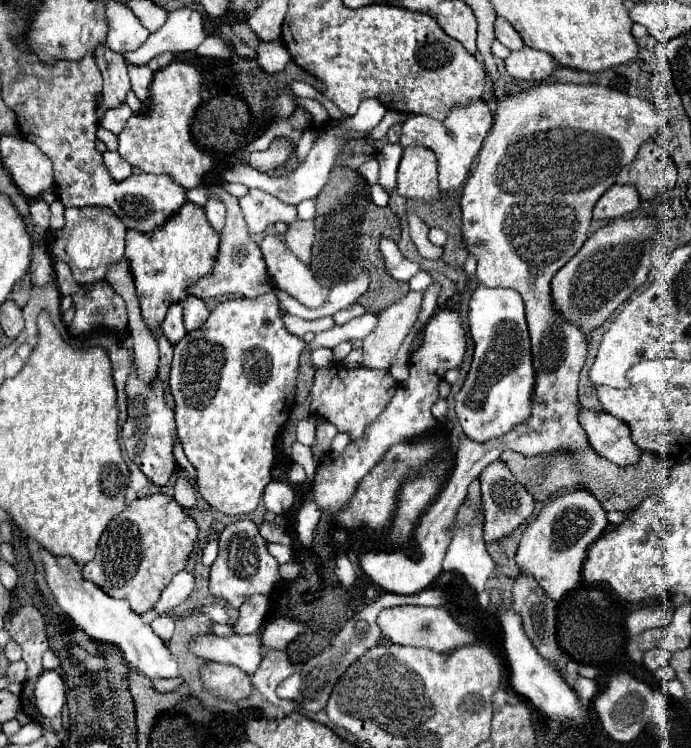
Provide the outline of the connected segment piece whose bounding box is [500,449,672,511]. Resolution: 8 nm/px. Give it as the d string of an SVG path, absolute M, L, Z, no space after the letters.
M594 449L588 453L576 453L576 455L544 455L544 457L524 457L520 453L504 451L500 459L506 463L506 467L512 471L512 475L526 487L526 491L534 497L534 501L544 501L552 497L560 489L576 489L584 487L588 489L598 501L602 501L602 507L606 511L632 511L636 509L656 487L660 477L668 473L672 467L672 461L666 457L660 457L658 453L644 451L640 457L640 463L632 467L618 467L602 457L596 455Z

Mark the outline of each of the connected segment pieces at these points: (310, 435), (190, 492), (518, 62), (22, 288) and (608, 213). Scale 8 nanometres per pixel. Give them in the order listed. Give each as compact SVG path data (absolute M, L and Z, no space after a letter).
M314 415L298 421L296 433L298 433L298 441L304 445L312 445L314 443L314 431L316 431L316 419Z
M176 463L176 473L174 473L174 499L184 507L184 509L192 509L196 503L196 489L192 485L192 481L186 477L186 473L182 471L182 467Z
M532 47L512 51L510 57L504 61L504 65L506 65L506 71L510 73L510 77L514 77L518 81L548 79L558 67L550 53L538 51L538 49L532 49Z
M26 273L12 289L10 293L10 299L18 305L18 307L24 307L28 297L30 297L30 291L32 291L32 281L30 281L30 273Z
M612 185L594 205L594 219L618 219L640 207L640 193L634 185Z

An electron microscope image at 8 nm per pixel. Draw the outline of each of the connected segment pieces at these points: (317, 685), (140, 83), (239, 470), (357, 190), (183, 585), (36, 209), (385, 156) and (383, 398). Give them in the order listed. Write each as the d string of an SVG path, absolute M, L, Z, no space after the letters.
M428 587L428 589L424 589L420 593L414 593L414 595L396 595L396 593L380 595L376 601L372 601L370 605L360 609L352 619L348 619L348 623L332 639L332 645L328 649L324 649L320 655L316 655L310 661L306 661L292 677L282 681L278 685L278 689L276 689L278 697L280 699L292 699L300 707L304 707L306 711L320 711L320 709L324 709L326 703L328 703L328 697L332 693L332 687L336 685L336 681L344 673L344 669L348 669L348 665L354 663L366 649L370 649L372 645L378 645L378 639L380 639L380 629L376 627L378 613L382 609L386 609L386 607L396 607L396 605L406 605L406 603L444 605L444 593L440 589L430 589Z
M128 63L128 75L132 81L132 91L142 103L148 103L148 87L152 83L152 71L148 65Z
M274 291L260 297L228 299L214 307L206 323L186 333L174 347L170 371L170 389L176 401L176 429L184 445L184 453L196 469L198 493L208 505L224 515L246 515L256 509L266 485L272 481L274 441L280 427L288 421L300 355L304 349L314 351L314 343L304 343L300 337L286 331L278 313L278 297Z
M336 167L320 197L316 197L316 209L316 245L312 249L310 269L320 285L332 287L340 281L350 281L360 269L372 269L372 285L360 303L374 313L388 309L410 291L408 283L400 283L388 275L384 269L384 257L378 249L382 237L400 237L400 217L390 207L374 205L370 199L370 185L358 171Z
M186 571L174 575L172 581L170 581L170 585L162 591L162 597L160 597L160 601L156 603L154 611L156 611L156 613L172 611L174 607L178 607L180 603L184 603L184 601L190 599L192 589L194 589L194 575L188 575Z
M34 199L30 203L30 217L32 225L40 231L46 231L50 225L50 205L44 199Z
M386 143L380 151L380 155L376 157L380 163L380 183L388 191L392 191L396 185L396 169L400 163L400 155L402 155L400 143Z
M330 365L324 369L314 369L314 383L310 389L312 413L320 419L332 423L338 431L346 431L354 439L364 435L364 427L370 425L392 401L396 391L396 381L388 371L378 369L348 369L344 365Z

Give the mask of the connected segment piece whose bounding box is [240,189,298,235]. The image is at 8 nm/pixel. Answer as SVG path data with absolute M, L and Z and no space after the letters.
M252 189L246 197L242 197L240 209L244 213L250 235L262 233L270 223L276 223L280 219L288 225L298 221L298 211L294 205L280 203L280 201L276 201L276 197L264 193L260 189Z

